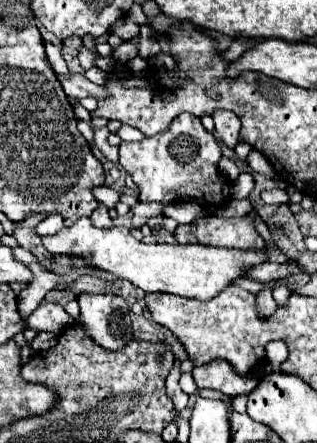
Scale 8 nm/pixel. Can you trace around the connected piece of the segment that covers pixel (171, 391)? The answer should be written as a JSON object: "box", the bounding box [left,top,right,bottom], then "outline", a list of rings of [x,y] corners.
{"box":[165,361,187,411],"outline":[[[175,361],[175,365],[173,365],[173,369],[171,369],[171,373],[169,373],[169,377],[167,377],[167,381],[165,381],[165,387],[167,387],[167,397],[171,399],[171,403],[173,403],[173,407],[177,409],[177,411],[183,411],[185,407],[187,407],[187,395],[179,389],[179,361]]]}

